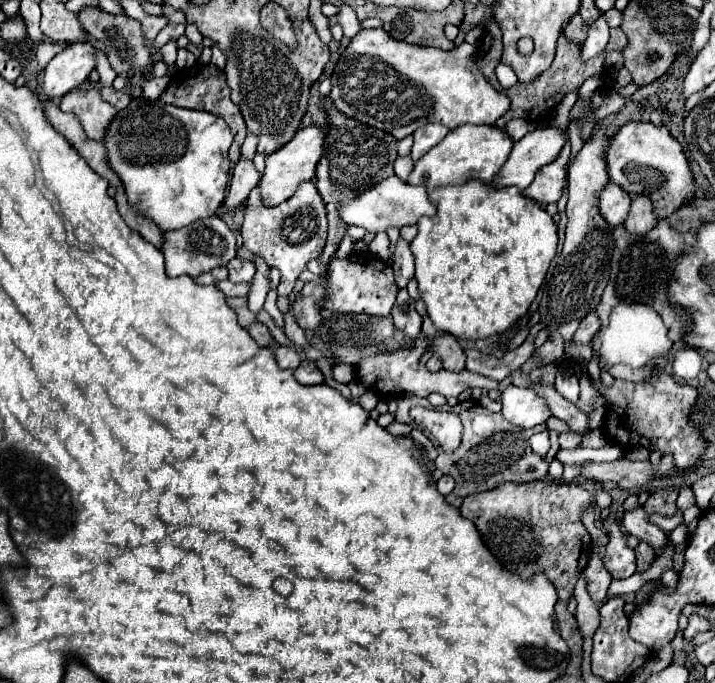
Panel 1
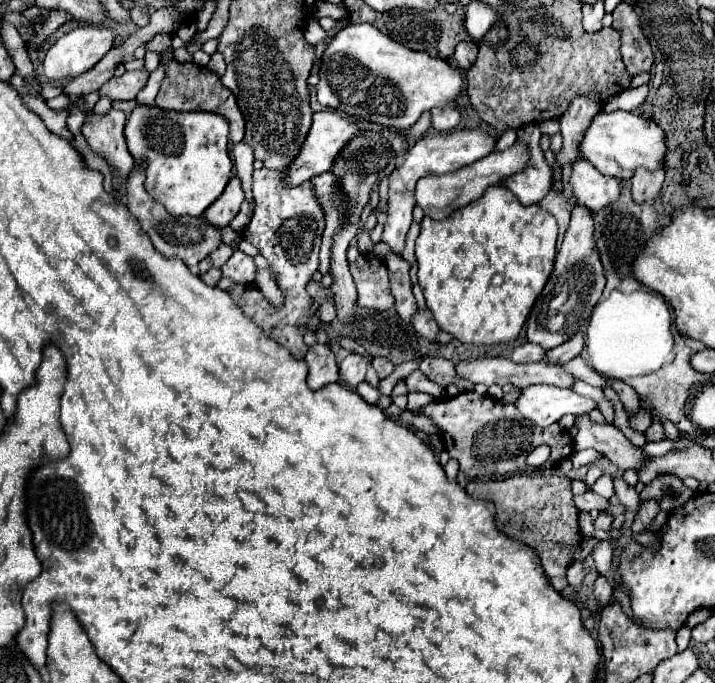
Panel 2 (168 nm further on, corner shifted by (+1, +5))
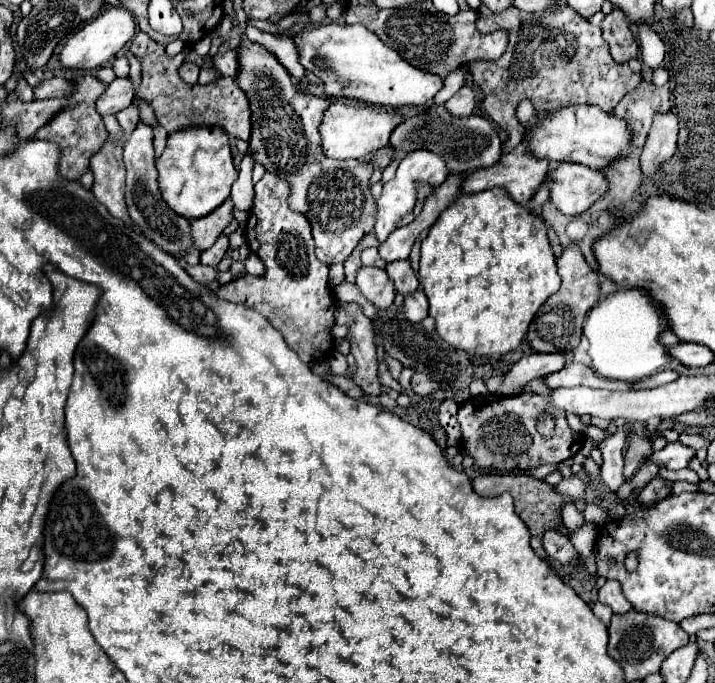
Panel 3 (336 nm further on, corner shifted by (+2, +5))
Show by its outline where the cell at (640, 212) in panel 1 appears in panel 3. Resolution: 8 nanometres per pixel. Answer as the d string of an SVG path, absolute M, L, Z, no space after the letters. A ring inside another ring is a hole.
M671 111L659 113L657 117L653 117L653 125L649 129L643 155L641 155L643 175L655 173L661 161L667 161L669 157L673 157L677 147L677 133L679 133L677 117Z

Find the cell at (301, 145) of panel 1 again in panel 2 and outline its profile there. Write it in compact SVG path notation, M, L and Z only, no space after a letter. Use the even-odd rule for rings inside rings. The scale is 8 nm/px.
M320 111L320 113L314 113L314 119L312 119L312 127L306 135L306 141L300 149L300 153L292 159L292 163L286 167L286 171L282 173L282 181L290 187L296 187L296 185L302 185L304 181L316 177L316 175L322 175L330 169L334 157L340 153L340 149L346 145L346 141L350 137L354 137L358 131L356 123L350 121L350 117L338 113L338 111Z

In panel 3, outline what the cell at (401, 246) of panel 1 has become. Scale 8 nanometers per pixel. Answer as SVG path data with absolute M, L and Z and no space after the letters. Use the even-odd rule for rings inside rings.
M419 149L417 153L407 153L405 159L399 163L399 169L397 169L395 177L383 185L383 193L377 199L375 237L383 243L397 227L409 225L415 219L413 217L413 207L415 207L415 201L417 201L417 185L427 183L431 187L437 187L447 179L445 175L447 175L445 163L435 153L425 153L423 149Z

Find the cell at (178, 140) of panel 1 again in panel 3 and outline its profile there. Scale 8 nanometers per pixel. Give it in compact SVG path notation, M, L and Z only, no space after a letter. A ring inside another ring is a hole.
M183 129L167 139L167 147L157 161L159 189L165 203L189 221L215 211L231 193L231 185L239 177L233 165L229 137L223 129Z

